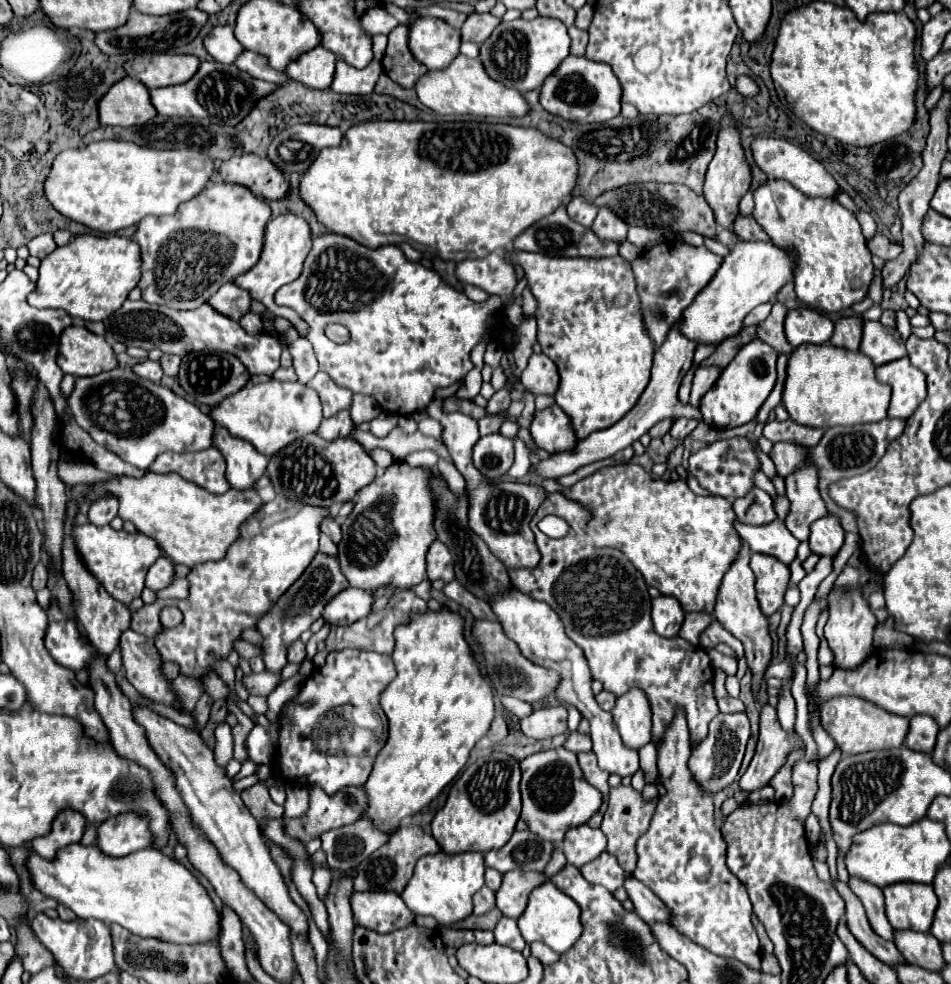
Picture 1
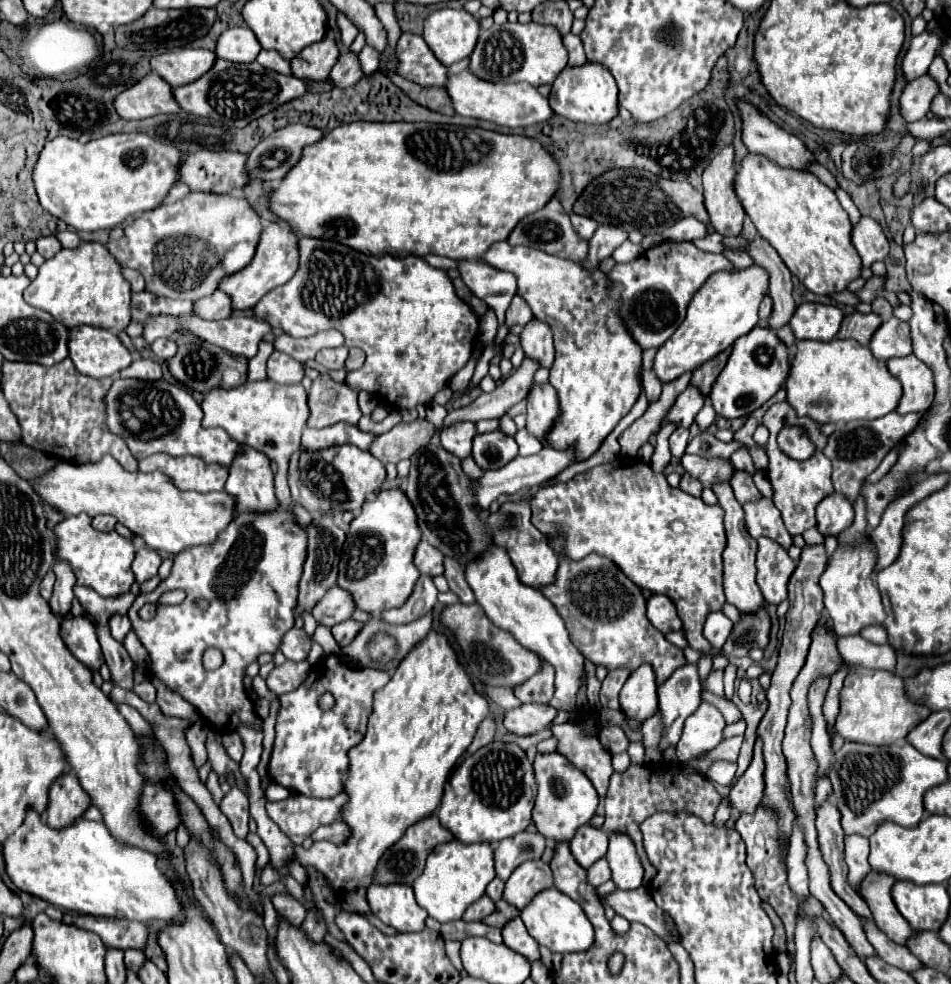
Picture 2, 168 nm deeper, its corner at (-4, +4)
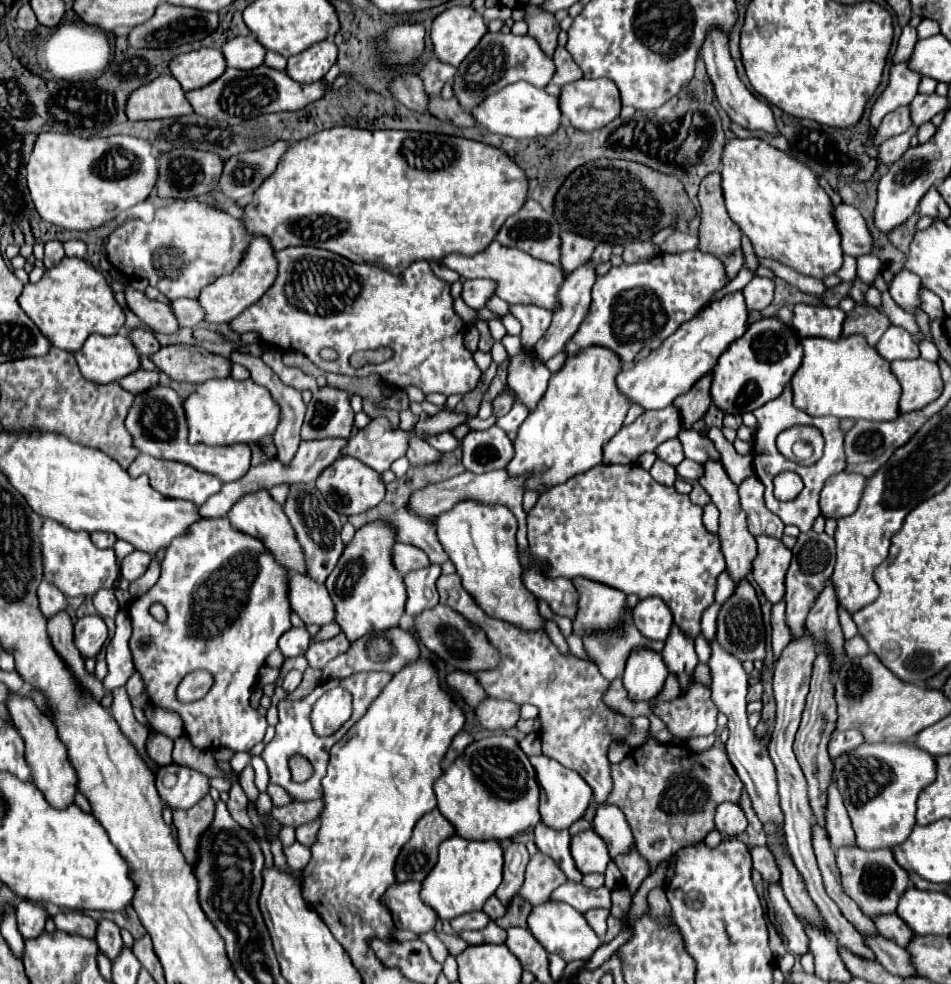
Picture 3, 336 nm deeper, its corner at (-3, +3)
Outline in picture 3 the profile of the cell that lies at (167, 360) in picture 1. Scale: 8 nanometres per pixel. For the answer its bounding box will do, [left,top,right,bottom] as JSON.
[129,328,159,356]

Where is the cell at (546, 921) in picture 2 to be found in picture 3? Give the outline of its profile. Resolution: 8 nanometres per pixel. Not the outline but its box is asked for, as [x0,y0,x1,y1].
[527,902,603,962]

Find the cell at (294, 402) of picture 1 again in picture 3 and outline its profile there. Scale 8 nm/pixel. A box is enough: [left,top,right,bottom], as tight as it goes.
[183,380,279,446]

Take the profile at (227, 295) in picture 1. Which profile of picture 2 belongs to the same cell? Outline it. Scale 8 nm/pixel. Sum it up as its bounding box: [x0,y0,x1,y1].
[196,289,234,319]

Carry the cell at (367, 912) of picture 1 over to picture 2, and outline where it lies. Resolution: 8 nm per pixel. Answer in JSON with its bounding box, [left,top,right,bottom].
[368,885,428,931]

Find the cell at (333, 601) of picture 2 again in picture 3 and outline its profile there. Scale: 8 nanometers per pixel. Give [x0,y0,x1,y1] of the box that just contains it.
[289,574,335,624]

